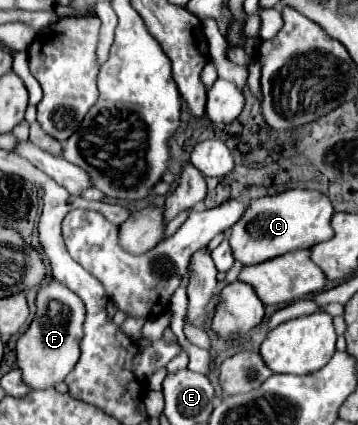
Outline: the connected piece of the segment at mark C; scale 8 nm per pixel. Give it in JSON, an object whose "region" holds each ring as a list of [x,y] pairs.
{"region":[[[294,188],[274,196],[252,200],[248,212],[244,214],[244,220],[230,228],[230,244],[234,258],[250,266],[272,260],[292,250],[312,248],[324,240],[330,240],[334,236],[334,230],[330,226],[332,214],[334,210],[330,200],[318,190]]]}

